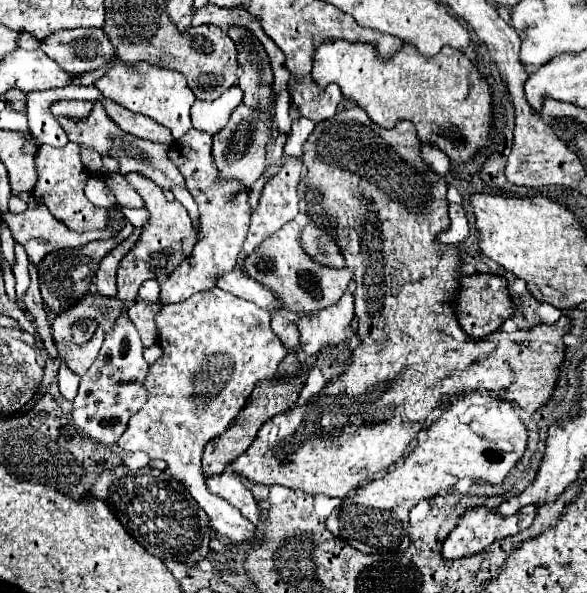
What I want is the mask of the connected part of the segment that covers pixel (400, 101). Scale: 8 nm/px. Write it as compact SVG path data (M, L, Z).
M331 40L325 42L315 52L315 64L313 64L313 80L319 86L327 86L331 82L341 86L343 96L351 98L361 106L375 124L383 128L393 128L401 120L409 120L417 128L417 136L423 144L435 146L441 152L445 152L451 160L451 164L465 164L471 162L481 150L487 150L497 136L495 118L493 118L493 92L487 80L479 74L475 64L461 52L453 48L443 48L437 56L425 58L419 52L415 52L413 46L403 44L399 54L389 60L381 60L375 56L375 50L363 44L343 42L343 40Z

